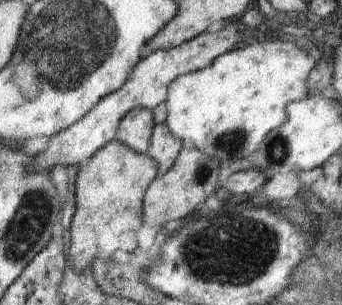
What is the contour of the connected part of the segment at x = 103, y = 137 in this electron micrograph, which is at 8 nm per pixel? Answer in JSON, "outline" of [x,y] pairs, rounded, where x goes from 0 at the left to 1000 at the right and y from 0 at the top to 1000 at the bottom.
{"outline":[[[673,66],[515,154],[433,170],[389,220],[383,246],[351,292],[307,311],[243,387],[170,433],[161,456],[140,466],[135,495],[91,515],[94,554],[149,561],[170,538],[234,551],[287,489],[336,456],[348,403],[368,370],[392,354],[444,364],[465,338],[485,331],[488,285],[503,266],[520,249],[596,226],[640,180],[690,161],[708,121],[708,95],[699,66]]]}

